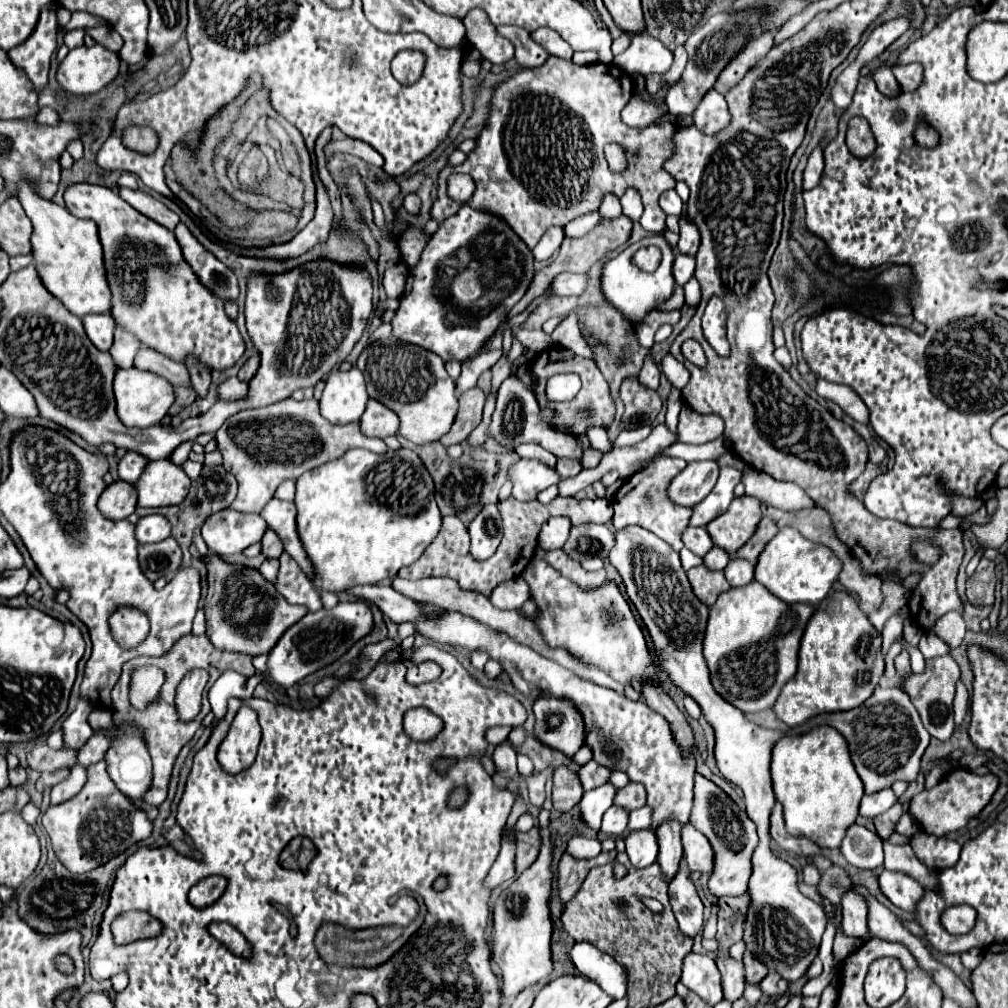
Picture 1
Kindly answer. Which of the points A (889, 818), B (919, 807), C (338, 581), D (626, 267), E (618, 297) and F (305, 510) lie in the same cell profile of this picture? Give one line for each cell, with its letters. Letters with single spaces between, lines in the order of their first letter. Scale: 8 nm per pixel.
A
B
C F
D E

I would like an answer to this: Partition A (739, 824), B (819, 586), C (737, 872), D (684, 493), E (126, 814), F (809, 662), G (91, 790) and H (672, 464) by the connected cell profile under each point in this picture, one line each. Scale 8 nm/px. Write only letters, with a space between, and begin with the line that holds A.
A C
B
D
E G
F
H

